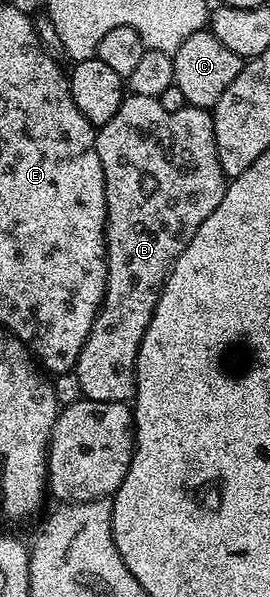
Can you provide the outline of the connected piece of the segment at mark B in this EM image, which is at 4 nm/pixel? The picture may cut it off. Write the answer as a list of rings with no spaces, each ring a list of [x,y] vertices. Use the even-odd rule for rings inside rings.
[[[128,94],[123,100],[121,109],[104,127],[98,128],[95,137],[95,148],[97,157],[101,157],[103,162],[103,172],[105,173],[105,201],[107,202],[107,288],[103,304],[99,307],[97,317],[93,321],[93,329],[81,349],[81,353],[75,362],[74,375],[77,381],[81,381],[81,393],[83,398],[93,401],[109,401],[110,403],[127,403],[135,398],[135,366],[137,365],[137,353],[141,349],[141,341],[145,337],[145,329],[149,329],[149,321],[155,312],[155,306],[159,300],[161,289],[185,245],[193,241],[193,233],[205,225],[205,217],[221,205],[221,197],[225,197],[227,192],[228,176],[223,174],[221,161],[217,157],[217,145],[215,144],[215,134],[213,133],[213,121],[211,111],[202,107],[182,107],[177,109],[177,113],[169,113],[161,109],[158,99],[153,97],[141,97],[140,95]]]

